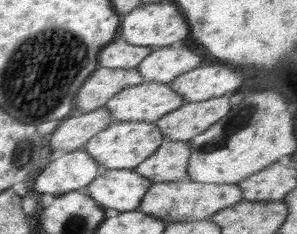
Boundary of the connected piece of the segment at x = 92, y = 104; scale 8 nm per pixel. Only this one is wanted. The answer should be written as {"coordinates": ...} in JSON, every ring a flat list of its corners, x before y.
{"coordinates":[[98,67,98,70,82,84,80,92,74,100,73,115,81,115,94,109,104,107,122,89,142,84,144,76,137,68,108,68]]}

